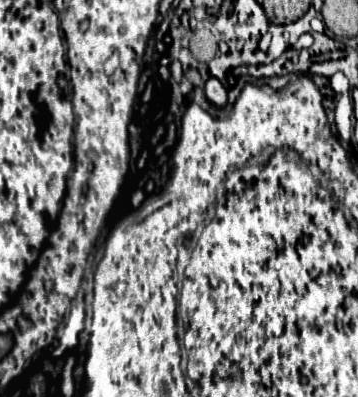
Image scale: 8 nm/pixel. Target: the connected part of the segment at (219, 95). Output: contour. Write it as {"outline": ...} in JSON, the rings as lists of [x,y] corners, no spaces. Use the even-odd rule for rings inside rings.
{"outline":[[[209,79],[209,81],[205,83],[205,95],[207,95],[207,99],[209,99],[211,103],[215,103],[217,107],[223,107],[223,105],[227,103],[227,91],[225,91],[225,87],[223,87],[217,79]]]}

